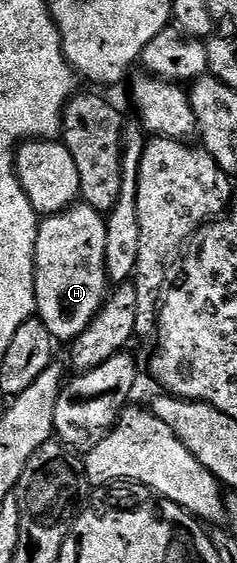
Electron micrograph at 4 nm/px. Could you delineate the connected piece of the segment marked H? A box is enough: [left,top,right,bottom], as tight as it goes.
[34,203,108,342]

